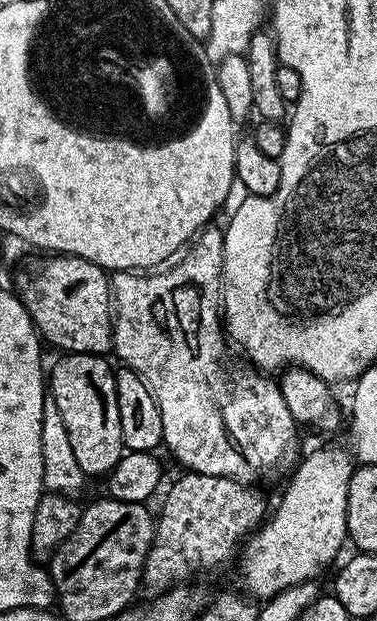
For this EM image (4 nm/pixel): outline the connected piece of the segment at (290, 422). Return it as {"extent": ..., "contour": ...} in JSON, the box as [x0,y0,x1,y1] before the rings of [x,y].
{"extent":[111,228,299,484],"contour":[[[206,228],[198,233],[195,241],[188,247],[189,255],[178,266],[170,265],[170,270],[162,269],[160,272],[117,272],[111,278],[111,293],[115,307],[115,321],[113,323],[113,349],[117,354],[122,367],[134,370],[147,384],[147,392],[155,396],[155,404],[159,404],[159,416],[163,416],[163,446],[169,449],[179,461],[185,465],[186,471],[207,476],[227,476],[240,482],[250,484],[260,483],[264,474],[269,474],[280,462],[288,458],[296,459],[297,454],[297,430],[299,423],[291,416],[291,408],[287,408],[287,400],[283,400],[283,392],[276,381],[273,382],[268,373],[262,372],[252,365],[237,366],[234,370],[225,370],[225,342],[227,335],[223,329],[223,307],[221,304],[221,283],[223,281],[223,240],[226,235],[214,228]]]}

